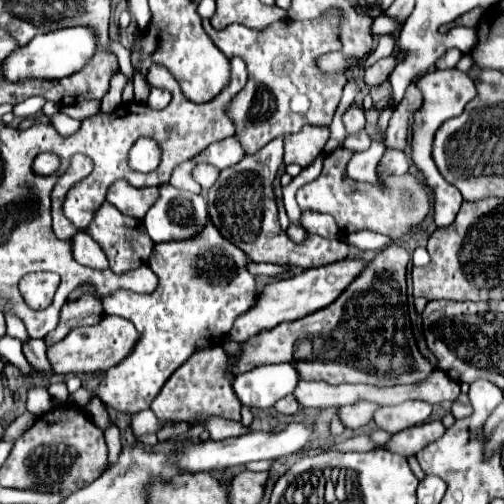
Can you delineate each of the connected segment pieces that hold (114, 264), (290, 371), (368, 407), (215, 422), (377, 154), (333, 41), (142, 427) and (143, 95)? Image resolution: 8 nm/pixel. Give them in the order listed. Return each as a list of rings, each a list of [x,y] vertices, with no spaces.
[[[105,203],[97,211],[97,215],[95,215],[91,227],[87,229],[87,233],[99,243],[99,247],[107,255],[109,267],[113,271],[121,271],[121,273],[129,271],[129,269],[137,269],[141,265],[147,265],[149,253],[153,251],[153,245],[155,245],[151,241],[151,237],[147,237],[147,231],[143,229],[143,223],[139,219],[133,219],[133,217],[127,217],[127,215],[119,213],[119,209],[115,209],[111,203]]]
[[[289,363],[259,365],[233,379],[231,387],[241,405],[267,409],[285,395],[291,395],[297,385],[297,371]]]
[[[359,401],[355,405],[345,405],[337,409],[337,417],[345,425],[345,429],[359,429],[367,425],[375,413],[377,405],[371,401]]]
[[[209,419],[207,431],[211,433],[211,439],[225,439],[225,437],[243,435],[243,433],[251,432],[252,429],[250,426],[241,425],[240,422],[227,421],[227,419]]]
[[[371,138],[371,146],[367,151],[361,151],[361,153],[355,153],[349,163],[347,163],[347,173],[351,179],[357,179],[357,181],[367,181],[371,185],[377,185],[379,181],[375,179],[375,167],[377,167],[377,161],[381,159],[381,155],[385,153],[385,145],[382,139]]]
[[[329,9],[325,15],[321,15],[315,21],[277,21],[265,31],[253,31],[243,25],[229,25],[223,31],[215,31],[209,23],[209,19],[203,19],[203,29],[211,37],[211,41],[223,51],[229,59],[232,57],[241,57],[247,65],[249,71],[249,81],[247,85],[231,99],[231,105],[227,105],[227,115],[231,117],[235,125],[235,139],[243,143],[245,155],[257,153],[261,147],[265,147],[269,141],[277,137],[289,137],[293,133],[299,133],[303,125],[331,125],[333,113],[337,109],[337,103],[341,99],[343,87],[347,83],[345,73],[333,73],[325,75],[317,67],[317,57],[329,51],[339,51],[341,41],[339,41],[339,23],[341,17],[335,9]]]
[[[147,409],[147,411],[143,411],[143,413],[135,413],[135,415],[131,417],[131,429],[133,429],[135,435],[155,433],[155,431],[161,429],[161,425],[163,425],[163,421],[157,419],[151,409]]]
[[[135,73],[135,101],[145,103],[147,97],[149,97],[149,83],[145,81],[145,77]]]

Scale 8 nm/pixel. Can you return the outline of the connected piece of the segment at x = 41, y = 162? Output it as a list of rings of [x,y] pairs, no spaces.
[[[43,153],[43,155],[39,155],[37,159],[35,159],[35,171],[37,173],[53,173],[59,165],[57,165],[57,157],[55,155],[51,155],[51,153]]]

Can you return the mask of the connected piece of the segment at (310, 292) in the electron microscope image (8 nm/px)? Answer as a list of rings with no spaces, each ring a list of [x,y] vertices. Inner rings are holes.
[[[341,259],[337,263],[331,263],[327,267],[317,267],[317,269],[305,269],[299,275],[283,277],[279,281],[273,281],[265,285],[265,289],[259,293],[259,301],[255,307],[247,311],[247,315],[239,317],[235,321],[231,333],[227,333],[225,341],[247,341],[253,335],[257,335],[261,329],[273,329],[275,325],[283,321],[295,321],[305,315],[311,315],[329,303],[335,301],[335,297],[341,295],[341,291],[363,271],[365,263],[363,261],[351,261],[351,259]]]

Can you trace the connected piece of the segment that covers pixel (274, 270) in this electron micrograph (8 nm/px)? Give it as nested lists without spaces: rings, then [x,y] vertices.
[[[253,261],[247,263],[247,269],[251,269],[251,273],[255,273],[255,277],[259,277],[259,275],[283,275],[283,271],[285,271],[285,267],[281,267],[281,265],[257,265]]]

